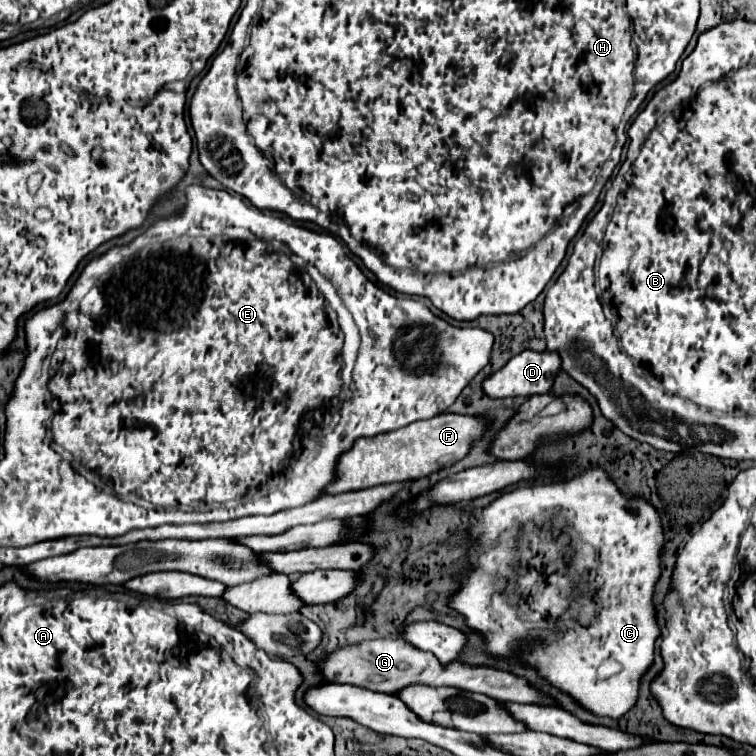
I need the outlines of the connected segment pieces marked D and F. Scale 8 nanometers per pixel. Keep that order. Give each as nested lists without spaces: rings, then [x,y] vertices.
[[[525,350],[513,356],[501,370],[493,372],[489,378],[483,380],[483,392],[489,398],[513,398],[513,396],[533,396],[533,394],[547,394],[553,384],[553,376],[561,370],[559,356],[553,352],[533,352]]]
[[[439,414],[431,420],[421,420],[409,424],[407,428],[399,428],[395,432],[359,438],[351,450],[343,452],[337,458],[335,478],[321,494],[343,494],[351,490],[363,490],[379,484],[407,482],[429,476],[445,466],[451,466],[467,456],[471,442],[479,438],[485,430],[485,420],[477,416],[461,416],[461,414]]]

